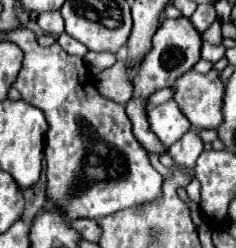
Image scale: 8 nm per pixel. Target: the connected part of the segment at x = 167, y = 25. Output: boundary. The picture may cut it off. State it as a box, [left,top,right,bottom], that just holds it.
[126,17,200,153]

